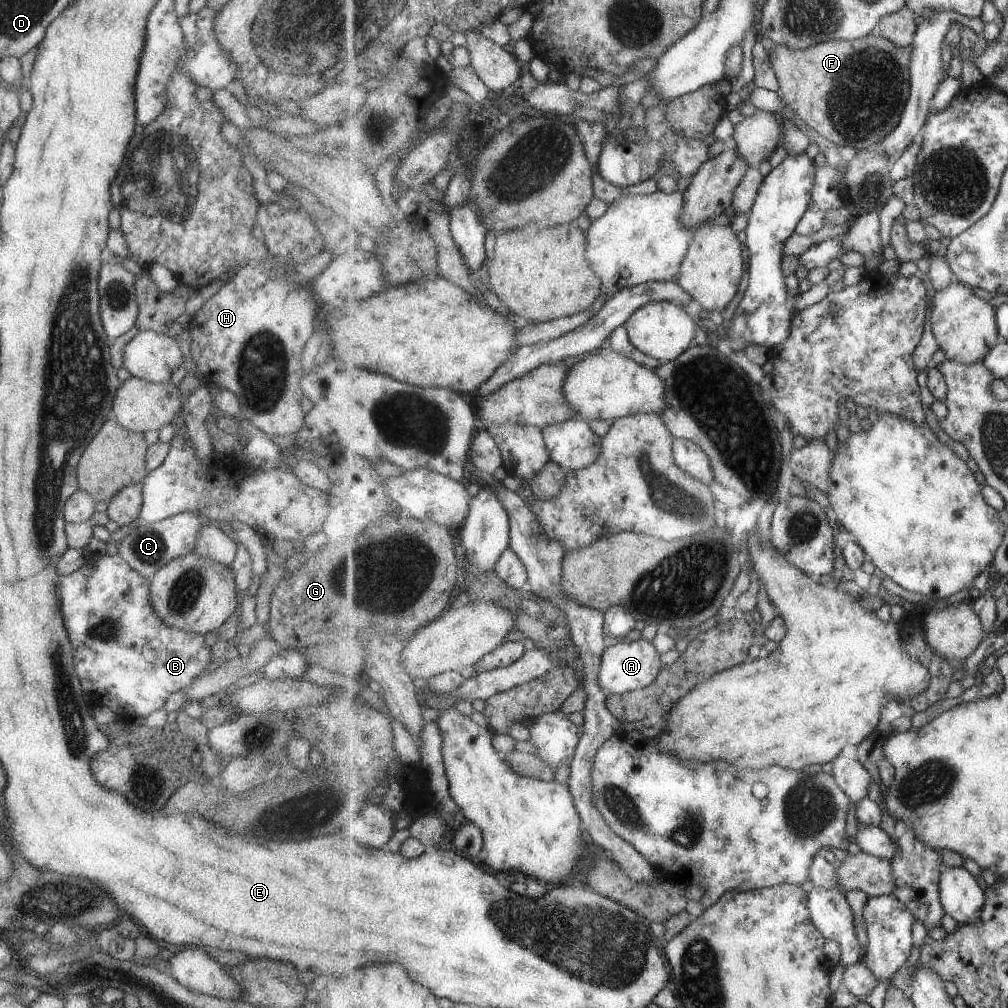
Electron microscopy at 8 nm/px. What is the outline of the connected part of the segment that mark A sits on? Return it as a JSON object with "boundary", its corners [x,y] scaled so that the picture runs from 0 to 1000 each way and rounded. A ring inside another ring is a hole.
{"boundary":[[[635,634],[630,638],[618,637],[605,642],[598,652],[598,659],[595,665],[595,680],[597,684],[605,689],[619,689],[625,686],[639,684],[647,680],[657,668],[657,651],[653,647],[653,643],[643,637],[643,635]]]}

